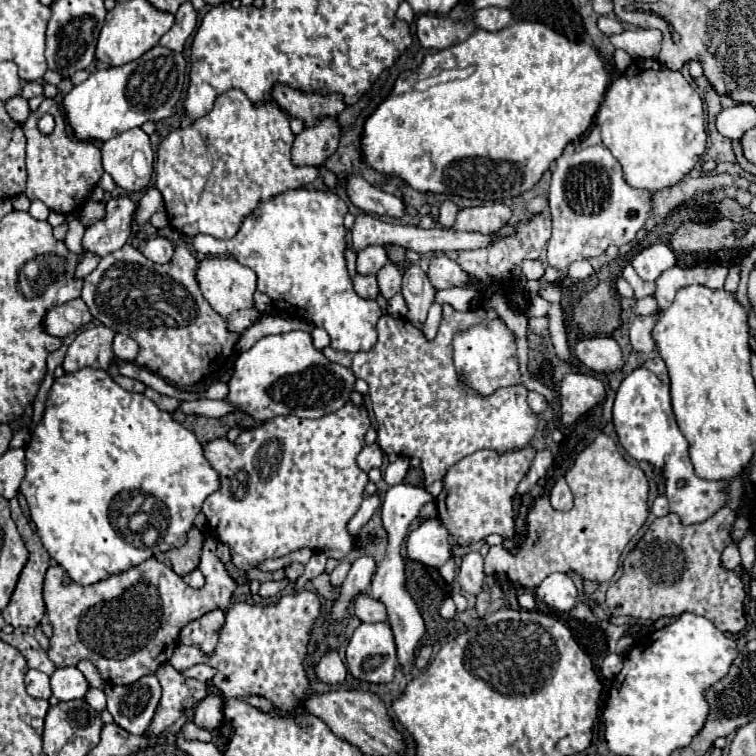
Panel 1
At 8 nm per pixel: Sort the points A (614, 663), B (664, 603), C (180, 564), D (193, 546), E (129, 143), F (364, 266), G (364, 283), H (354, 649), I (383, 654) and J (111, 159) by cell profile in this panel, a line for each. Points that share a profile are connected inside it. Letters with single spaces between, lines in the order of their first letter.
A
B
C D
E J
F
G
H I

